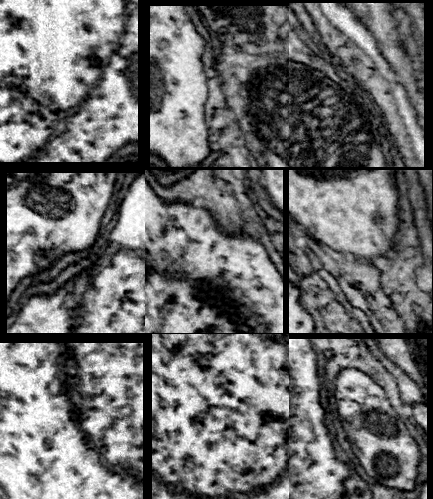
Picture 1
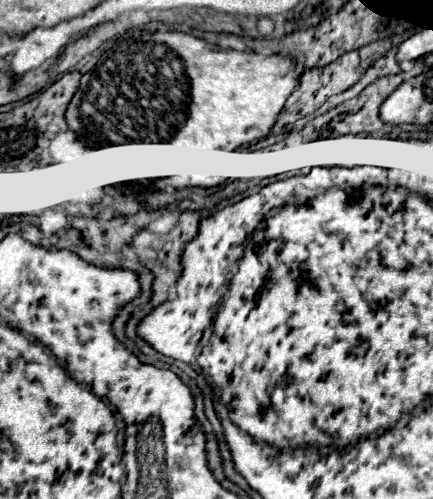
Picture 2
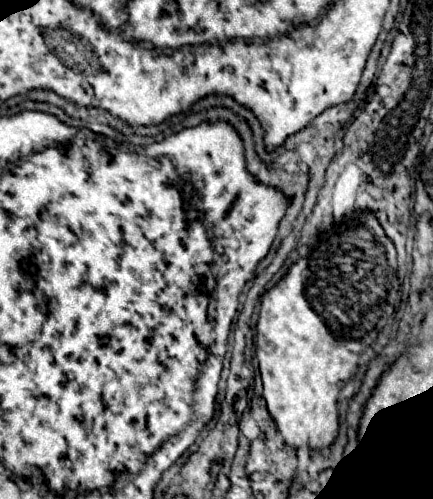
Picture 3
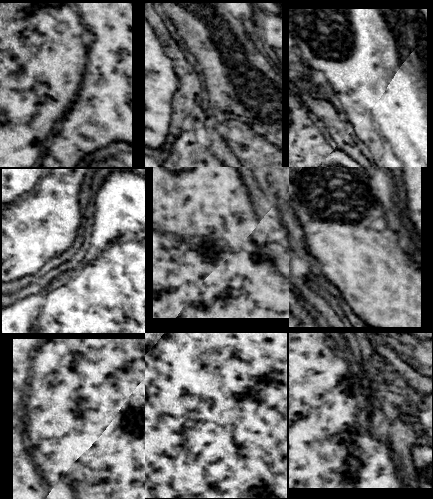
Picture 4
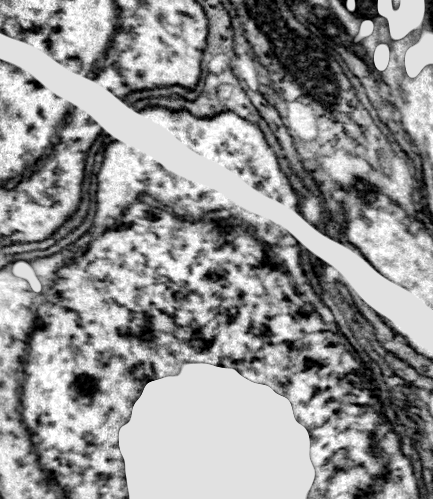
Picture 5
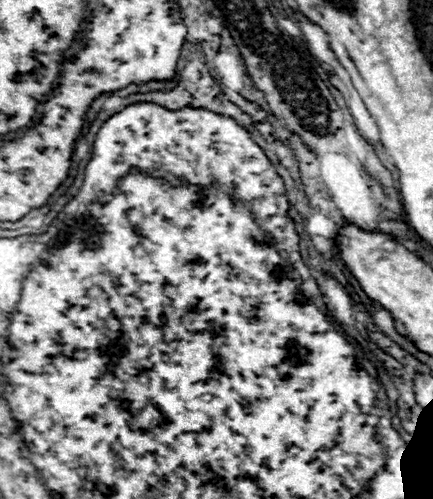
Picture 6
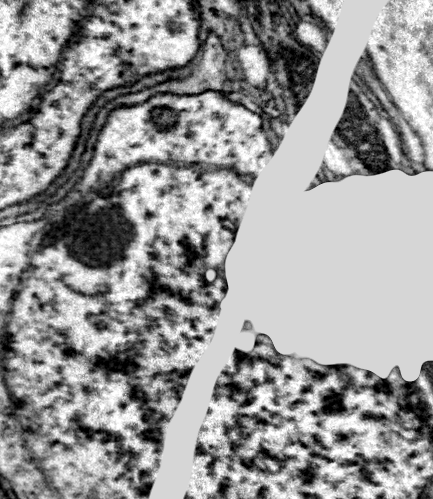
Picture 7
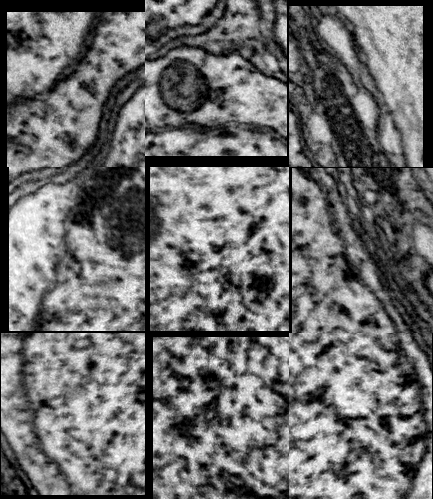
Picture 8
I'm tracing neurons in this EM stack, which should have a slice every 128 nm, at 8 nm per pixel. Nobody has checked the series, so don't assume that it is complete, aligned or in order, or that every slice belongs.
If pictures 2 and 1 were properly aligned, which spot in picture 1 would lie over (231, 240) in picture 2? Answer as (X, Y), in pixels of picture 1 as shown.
(227, 239)

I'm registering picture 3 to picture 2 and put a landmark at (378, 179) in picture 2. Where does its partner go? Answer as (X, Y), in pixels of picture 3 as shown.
(162, 431)

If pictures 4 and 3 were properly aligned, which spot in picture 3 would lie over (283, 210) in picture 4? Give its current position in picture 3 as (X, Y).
(276, 265)

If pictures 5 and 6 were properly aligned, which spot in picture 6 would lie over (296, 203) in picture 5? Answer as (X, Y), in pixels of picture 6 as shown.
(273, 208)

